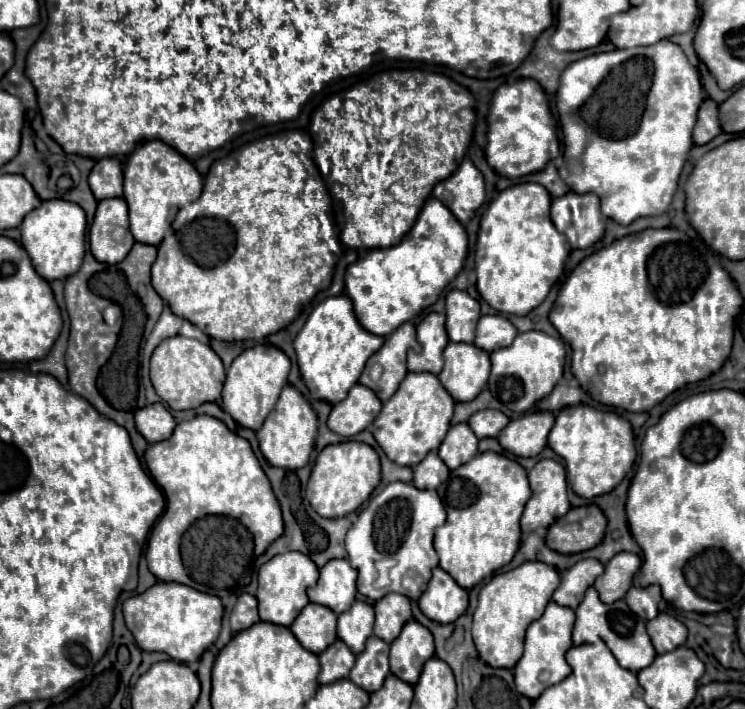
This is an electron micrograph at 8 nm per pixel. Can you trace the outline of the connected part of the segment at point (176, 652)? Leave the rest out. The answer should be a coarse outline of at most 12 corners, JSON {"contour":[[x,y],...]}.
{"contour":[[158,581],[124,601],[144,651],[198,661],[218,639],[222,603]]}

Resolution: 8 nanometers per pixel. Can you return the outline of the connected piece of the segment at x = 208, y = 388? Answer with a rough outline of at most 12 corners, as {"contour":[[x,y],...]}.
{"contour":[[190,337],[164,339],[150,379],[172,409],[220,401],[226,369]]}

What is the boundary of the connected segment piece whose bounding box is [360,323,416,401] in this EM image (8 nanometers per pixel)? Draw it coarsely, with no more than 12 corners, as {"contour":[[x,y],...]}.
{"contour":[[414,323],[388,335],[360,383],[388,401],[408,373]]}

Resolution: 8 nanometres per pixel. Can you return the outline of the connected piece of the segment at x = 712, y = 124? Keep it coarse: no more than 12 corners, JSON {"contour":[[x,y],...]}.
{"contour":[[718,103],[700,105],[694,143],[704,145],[720,133]]}

